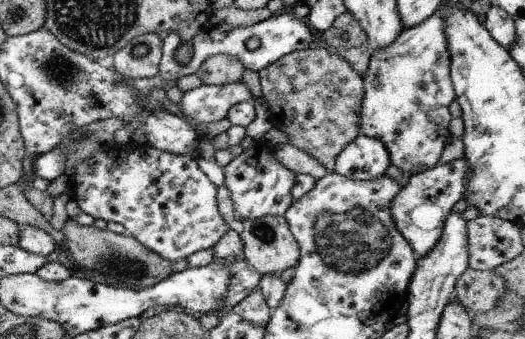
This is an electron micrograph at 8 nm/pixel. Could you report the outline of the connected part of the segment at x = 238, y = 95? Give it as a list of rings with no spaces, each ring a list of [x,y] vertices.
[[[230,82],[224,86],[200,85],[184,91],[180,98],[180,112],[186,120],[198,124],[210,124],[225,118],[230,107],[241,102],[251,102],[252,95],[242,82]]]

